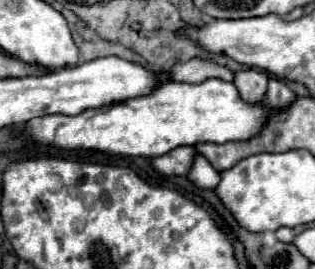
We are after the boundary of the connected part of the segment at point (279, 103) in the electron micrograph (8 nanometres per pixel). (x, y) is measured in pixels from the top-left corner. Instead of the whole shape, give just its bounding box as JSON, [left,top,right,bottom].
[26,77,296,157]

